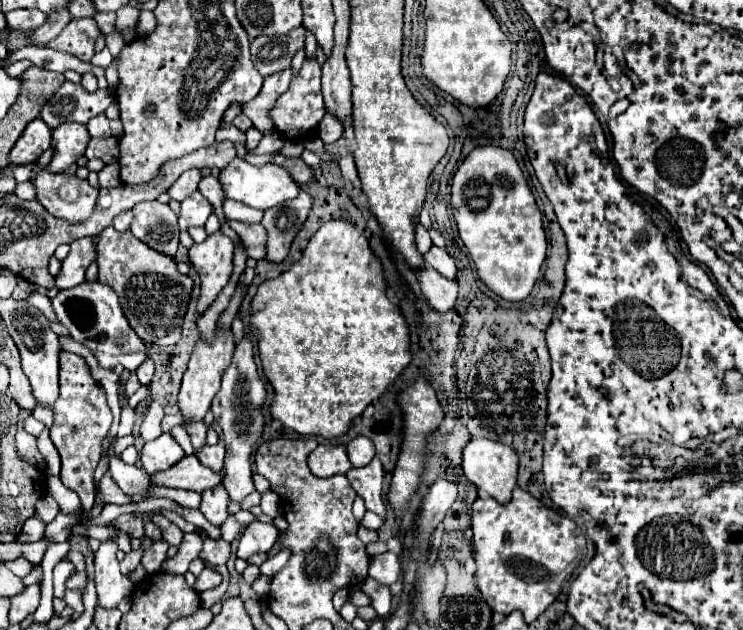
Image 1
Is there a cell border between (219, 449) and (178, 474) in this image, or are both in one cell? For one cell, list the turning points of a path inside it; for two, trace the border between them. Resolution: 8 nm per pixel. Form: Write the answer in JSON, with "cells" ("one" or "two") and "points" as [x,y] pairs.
{"cells":"two","points":[[195,454],[205,467],[209,467],[214,472],[224,468]]}

